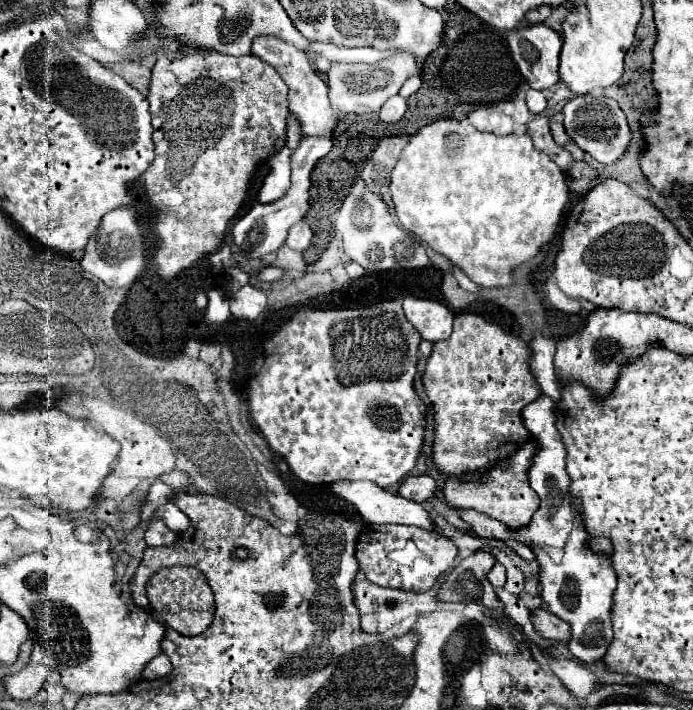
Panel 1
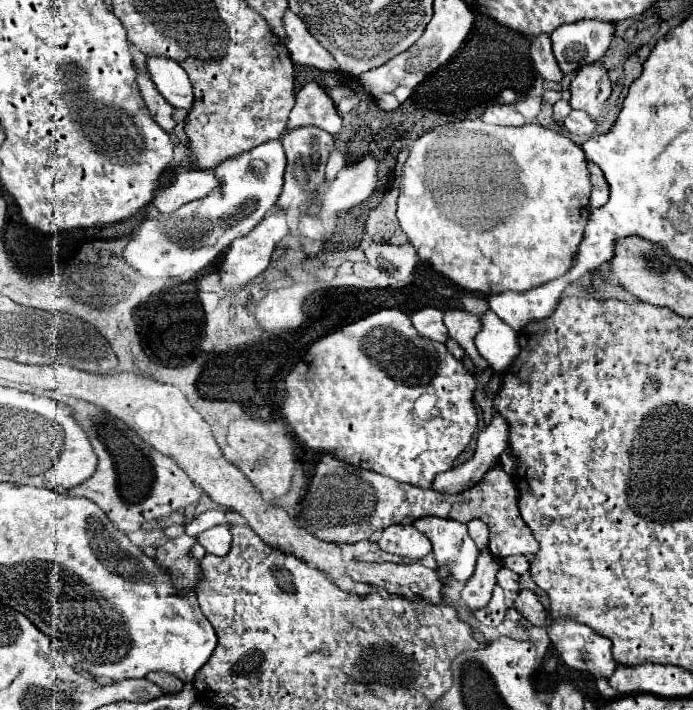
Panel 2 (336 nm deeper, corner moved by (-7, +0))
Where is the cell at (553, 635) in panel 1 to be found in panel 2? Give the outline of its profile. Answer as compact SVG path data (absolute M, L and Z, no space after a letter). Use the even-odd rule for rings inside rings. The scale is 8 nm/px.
M528 589L520 591L520 595L518 595L518 599L516 599L514 605L516 605L518 613L524 619L528 619L532 625L546 625L548 613L546 613L544 605L538 601L538 597L532 591L528 591Z

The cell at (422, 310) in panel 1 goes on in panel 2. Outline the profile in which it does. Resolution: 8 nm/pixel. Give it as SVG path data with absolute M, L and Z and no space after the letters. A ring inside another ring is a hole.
M424 307L416 313L412 313L412 323L422 337L428 337L432 341L442 341L442 343L448 339L448 331L446 331L446 325L442 321L440 309Z

